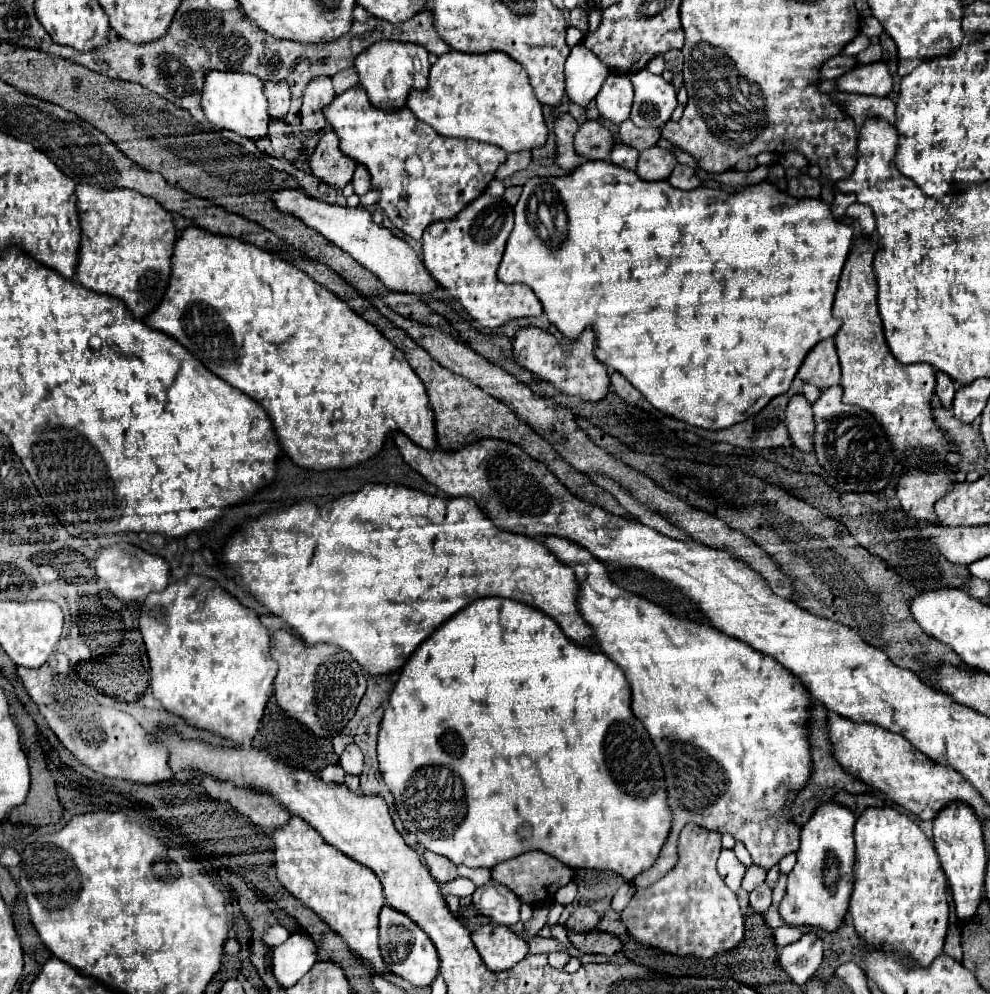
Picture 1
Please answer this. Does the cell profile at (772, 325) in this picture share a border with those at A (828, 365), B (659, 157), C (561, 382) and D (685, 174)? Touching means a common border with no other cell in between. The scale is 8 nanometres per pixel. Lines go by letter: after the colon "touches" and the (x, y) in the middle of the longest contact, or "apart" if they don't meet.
A: touches (809, 352)
B: touches (646, 179)
C: touches (594, 344)
D: touches (679, 188)

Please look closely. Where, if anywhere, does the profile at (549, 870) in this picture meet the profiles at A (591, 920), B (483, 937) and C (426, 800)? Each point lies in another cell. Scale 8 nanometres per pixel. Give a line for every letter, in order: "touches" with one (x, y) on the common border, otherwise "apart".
A: apart
B: apart
C: touches (538, 850)

